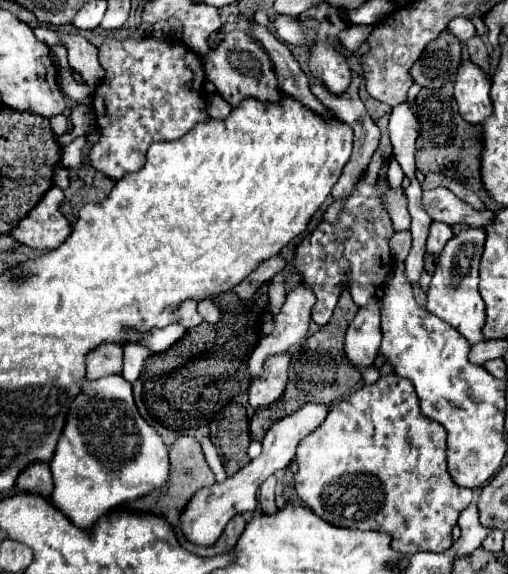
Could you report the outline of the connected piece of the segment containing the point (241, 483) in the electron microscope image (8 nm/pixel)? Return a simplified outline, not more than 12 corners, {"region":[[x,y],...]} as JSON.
{"region":[[329,405],[273,423],[263,453],[223,483],[199,489],[179,525],[213,545],[227,521],[255,511],[265,477],[289,467]]}

